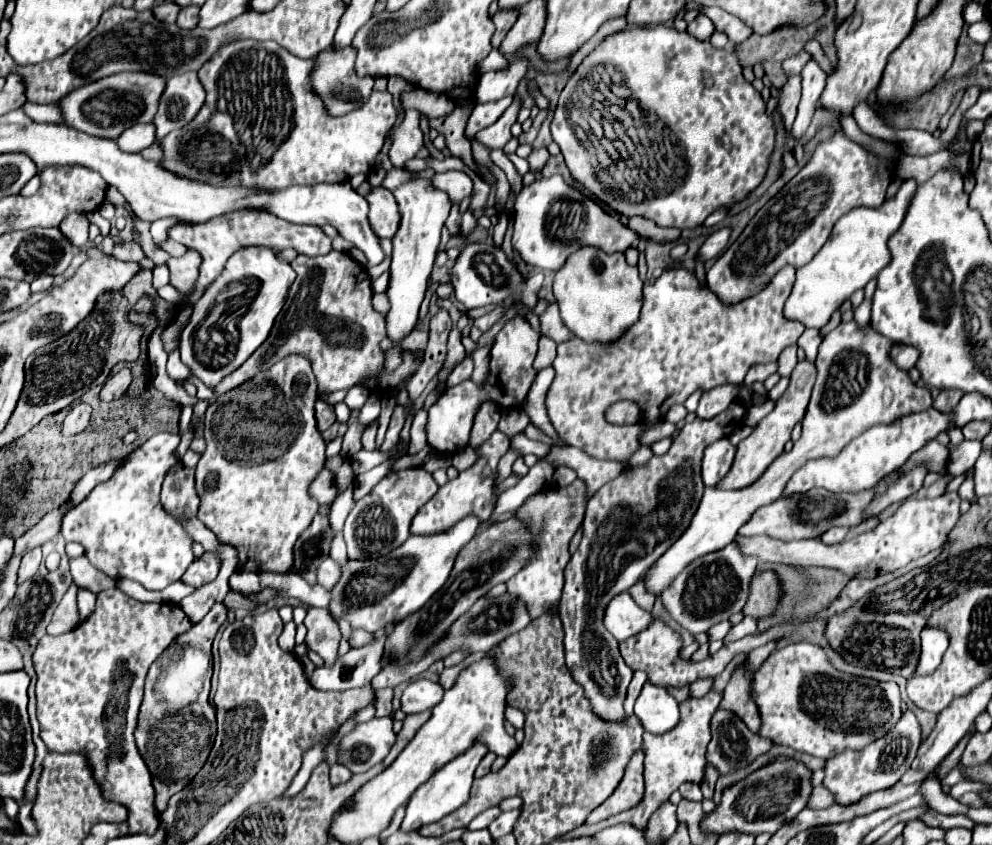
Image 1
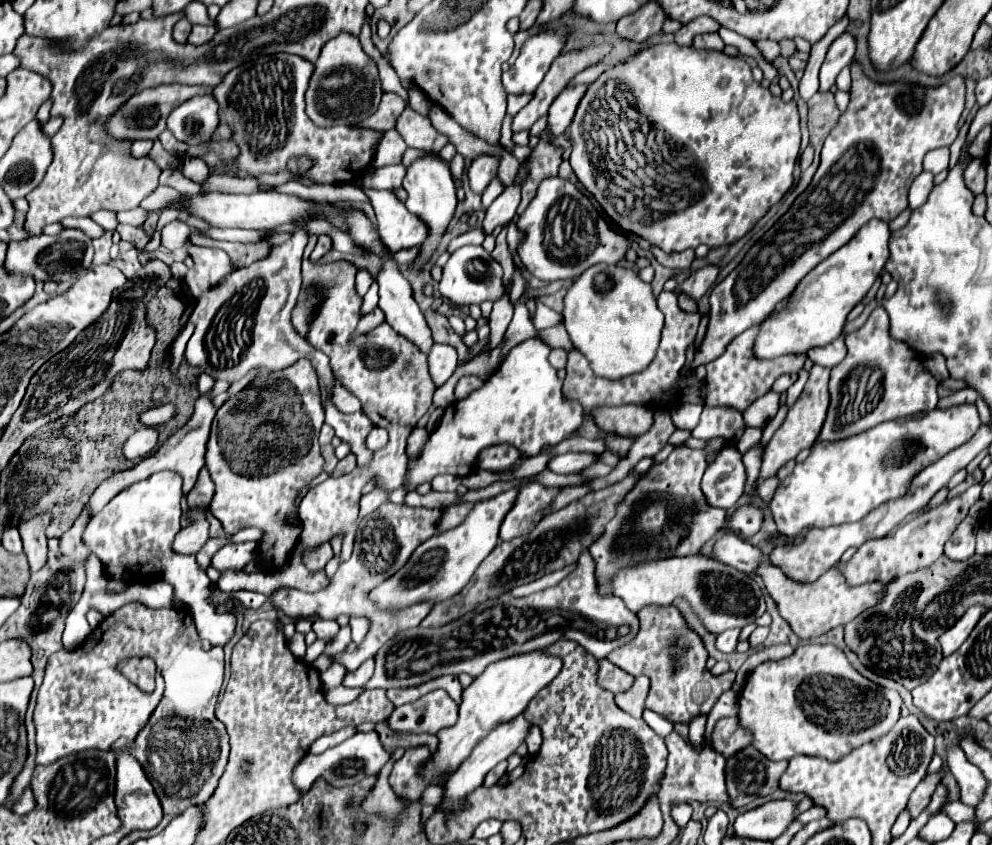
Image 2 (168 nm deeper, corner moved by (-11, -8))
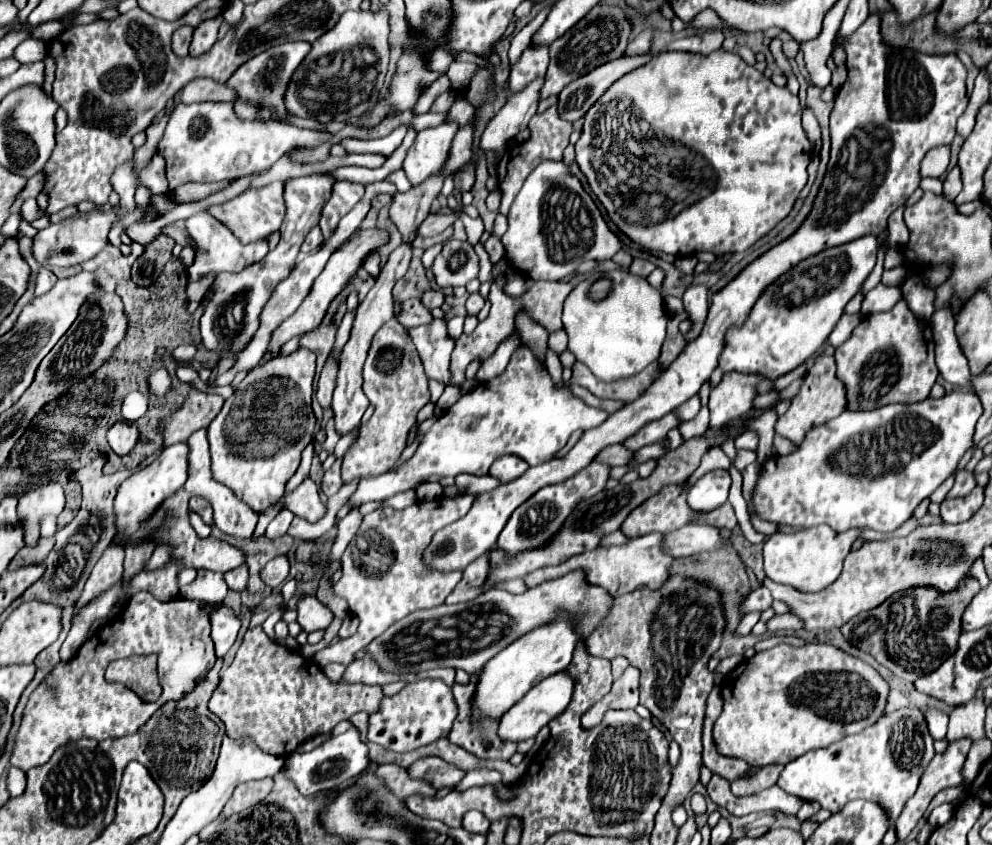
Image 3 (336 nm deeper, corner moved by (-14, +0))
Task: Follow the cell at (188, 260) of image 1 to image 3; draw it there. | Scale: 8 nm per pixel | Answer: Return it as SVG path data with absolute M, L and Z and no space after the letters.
M197 213L193 217L189 217L185 221L191 237L195 239L197 243L197 257L195 257L195 263L187 269L187 275L189 275L189 281L199 281L203 275L207 275L209 271L211 273L221 273L221 271L229 271L229 273L235 273L235 271L241 271L243 267L263 259L269 252L269 246L267 239L259 239L255 243L249 243L249 245L243 245L219 219L215 219L213 215L209 213Z

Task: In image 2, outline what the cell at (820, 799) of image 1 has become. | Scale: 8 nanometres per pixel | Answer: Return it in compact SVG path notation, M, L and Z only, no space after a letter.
M813 805L807 811L801 813L797 817L797 820L803 824L807 824L813 820L818 820L818 819L821 819L825 816L826 816L826 810L823 807Z

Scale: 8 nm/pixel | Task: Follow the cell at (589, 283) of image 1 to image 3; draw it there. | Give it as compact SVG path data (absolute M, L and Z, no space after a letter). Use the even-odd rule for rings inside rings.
M617 269L609 273L595 273L591 279L581 281L565 299L563 307L563 329L567 331L567 349L575 359L591 369L591 373L605 381L621 381L637 375L647 365L655 363L661 353L667 329L667 311L663 297L653 289L647 279L631 275L629 271ZM599 277L611 279L611 291L603 301L589 299L589 287Z

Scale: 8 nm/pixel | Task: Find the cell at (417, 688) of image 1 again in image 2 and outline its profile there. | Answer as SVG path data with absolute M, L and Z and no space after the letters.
M436 689L416 703L396 707L388 719L388 725L396 731L412 733L438 733L444 727L454 725L458 719L458 705L442 689Z

